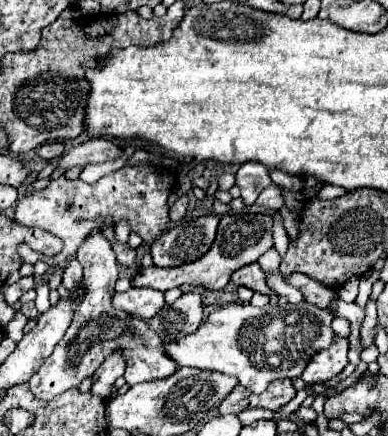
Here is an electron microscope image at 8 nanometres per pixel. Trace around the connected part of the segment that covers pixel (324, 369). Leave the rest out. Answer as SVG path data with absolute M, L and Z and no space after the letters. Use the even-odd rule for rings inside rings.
M335 335L329 349L317 351L311 357L311 361L307 363L301 375L303 381L305 383L325 383L333 379L335 375L339 375L349 363L347 351L349 351L349 341L343 335Z

